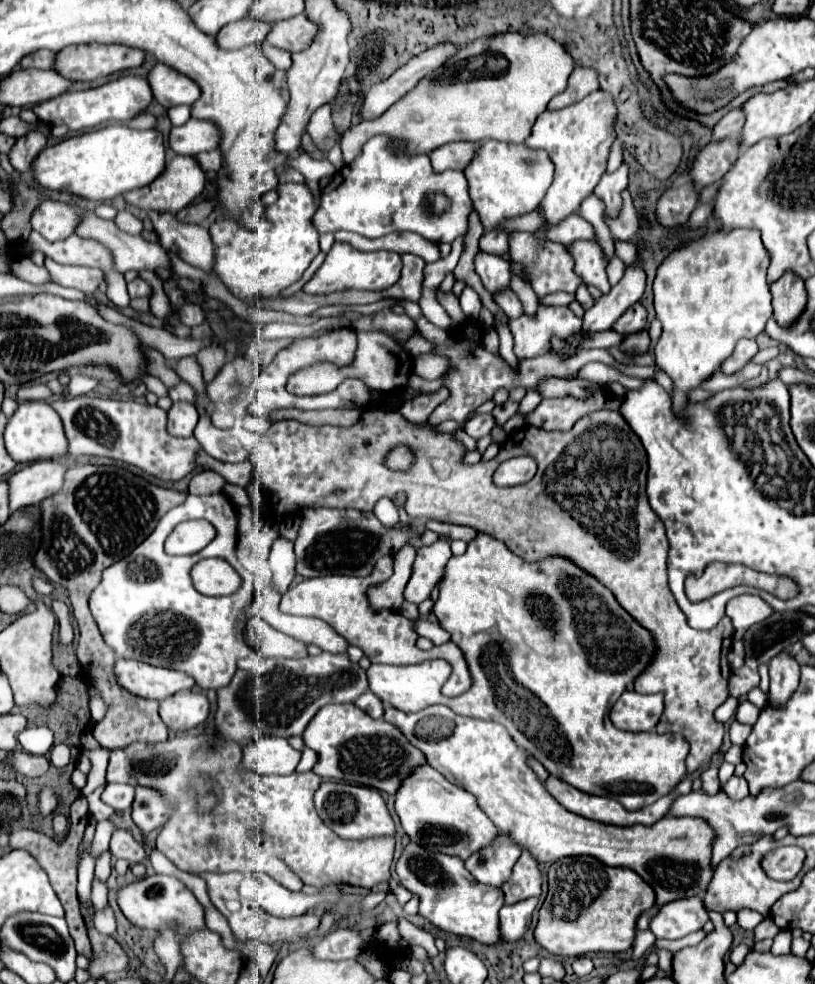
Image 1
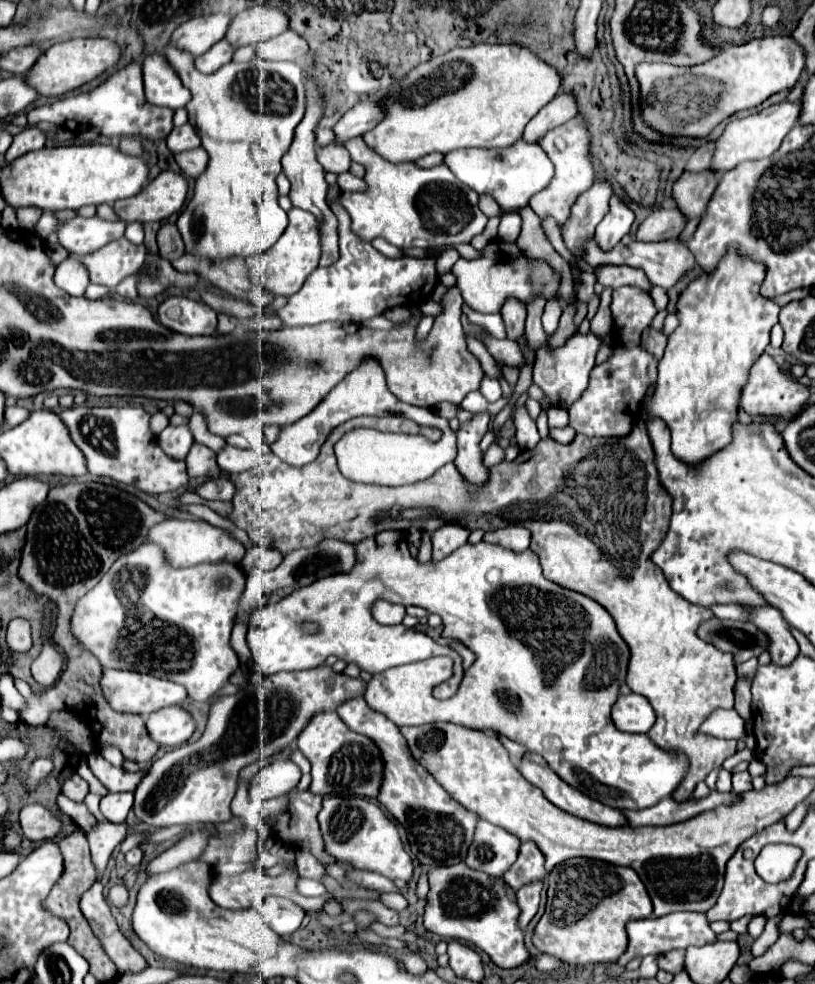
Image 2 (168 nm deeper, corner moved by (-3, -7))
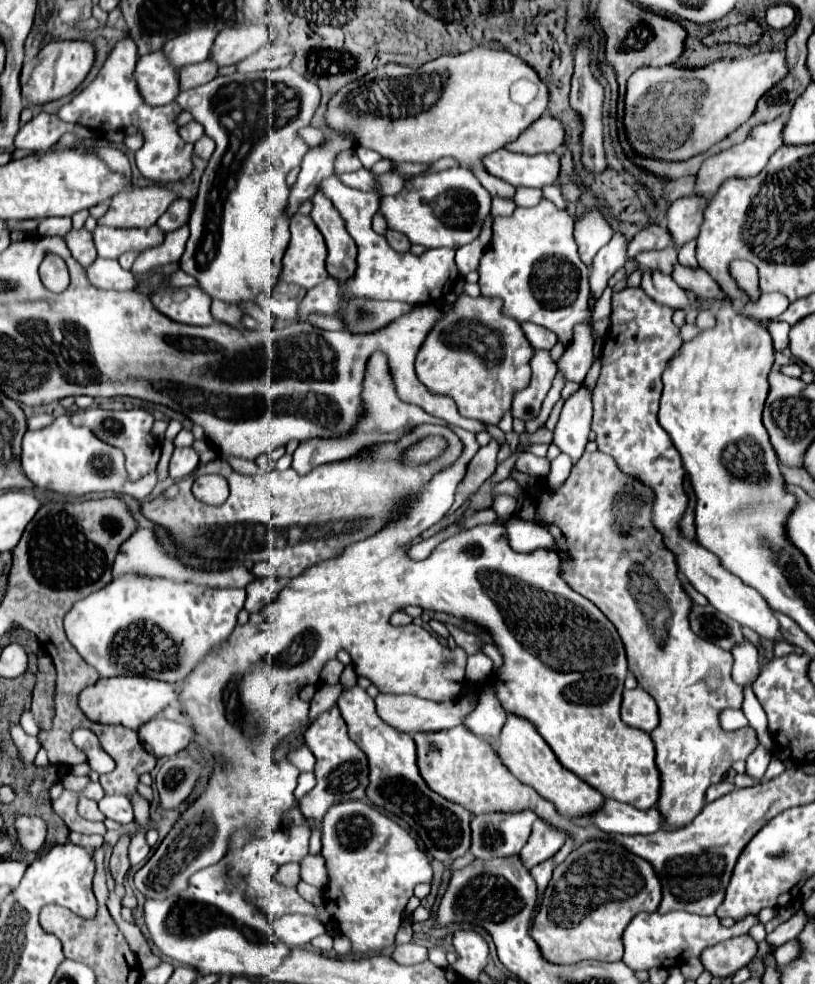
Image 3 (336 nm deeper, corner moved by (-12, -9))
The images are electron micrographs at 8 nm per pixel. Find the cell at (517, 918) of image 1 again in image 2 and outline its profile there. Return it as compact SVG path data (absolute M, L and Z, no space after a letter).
M533 881L529 885L523 885L517 891L517 903L521 907L521 917L519 917L519 925L525 929L527 923L533 919L533 915L537 913L539 907L539 893L541 893L541 881Z

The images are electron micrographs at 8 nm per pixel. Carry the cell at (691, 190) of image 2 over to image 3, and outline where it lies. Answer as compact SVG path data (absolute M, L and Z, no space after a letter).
M688 195L676 199L668 209L668 229L674 233L674 245L684 245L692 241L700 233L700 225L704 221L704 211L708 207L708 199L702 195Z

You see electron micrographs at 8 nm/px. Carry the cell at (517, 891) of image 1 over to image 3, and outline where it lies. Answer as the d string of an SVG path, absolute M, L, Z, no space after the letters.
M536 819L534 827L532 827L532 835L526 843L526 847L520 851L520 859L524 863L526 869L532 869L534 865L554 857L560 847L566 841L566 833L558 831L546 823L540 823L540 819Z

